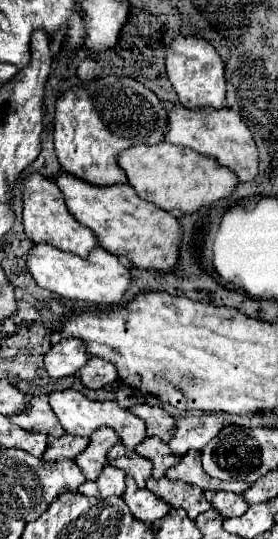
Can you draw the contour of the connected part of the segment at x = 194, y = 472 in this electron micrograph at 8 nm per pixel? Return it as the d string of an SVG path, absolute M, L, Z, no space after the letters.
M189 450L179 464L175 464L173 468L167 470L167 478L171 480L185 480L193 486L199 486L201 490L227 490L227 492L235 492L235 494L243 494L251 484L249 482L237 482L237 480L229 480L229 482L221 482L211 478L203 468L201 468L201 452L199 450Z

